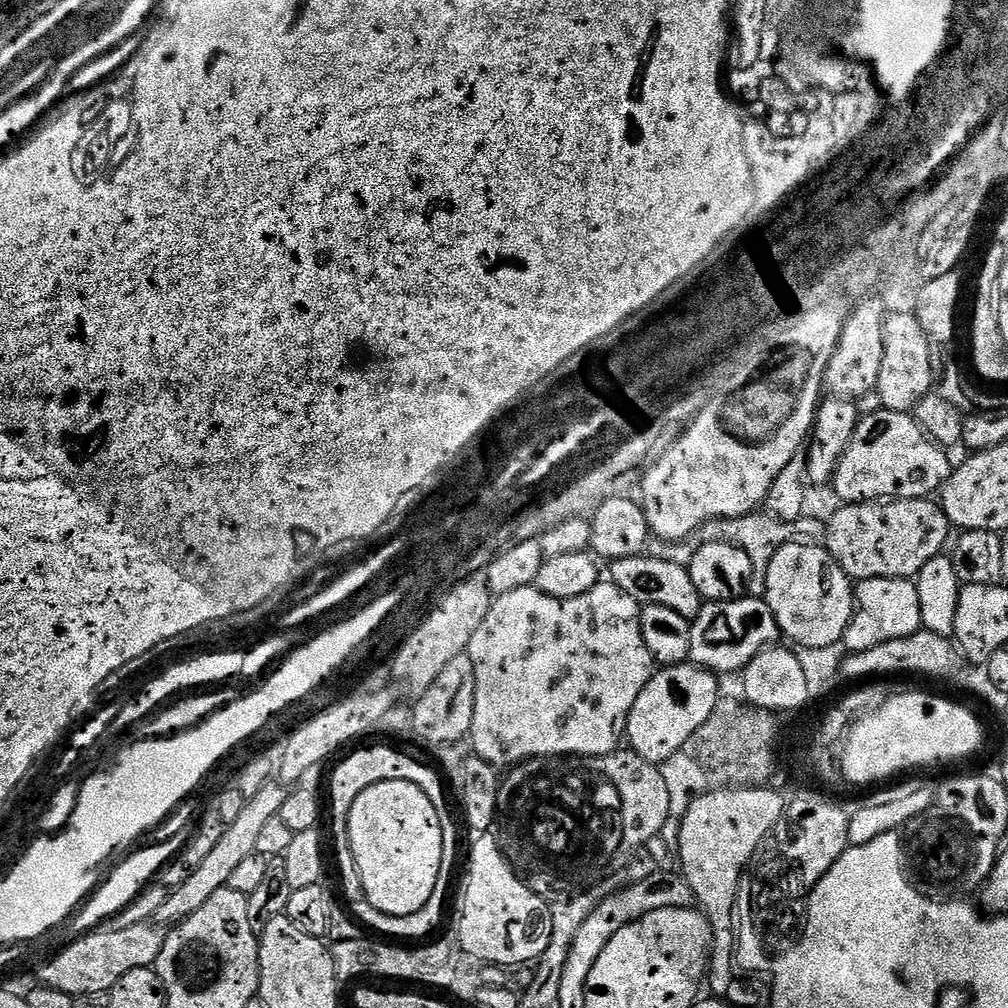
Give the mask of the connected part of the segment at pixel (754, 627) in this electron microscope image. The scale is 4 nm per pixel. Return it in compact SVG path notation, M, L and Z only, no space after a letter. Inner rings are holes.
M745 595L738 600L709 600L701 603L700 613L690 622L690 654L688 660L698 664L709 672L723 674L723 672L743 673L744 667L753 660L764 648L771 648L777 643L776 636L781 635L780 627L776 624L770 606L763 599L755 600Z

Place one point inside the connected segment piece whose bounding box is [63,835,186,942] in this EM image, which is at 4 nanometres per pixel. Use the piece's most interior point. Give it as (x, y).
(126, 884)

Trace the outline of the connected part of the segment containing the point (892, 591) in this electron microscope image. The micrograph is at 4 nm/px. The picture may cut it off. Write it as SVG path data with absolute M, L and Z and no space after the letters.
M870 578L861 580L854 588L854 611L852 621L844 632L843 647L848 647L849 653L862 650L874 650L874 646L882 646L882 642L890 642L894 638L906 638L921 631L922 610L918 606L918 590L911 579L899 580L898 578Z

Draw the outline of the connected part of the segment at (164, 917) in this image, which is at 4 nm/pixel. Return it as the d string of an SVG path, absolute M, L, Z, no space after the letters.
M269 782L258 794L245 799L242 814L235 819L232 825L225 827L222 839L214 845L213 852L202 862L202 866L198 866L198 870L194 870L194 874L190 874L190 878L186 878L186 882L182 882L182 886L169 891L166 902L162 902L161 908L156 911L154 920L157 925L175 926L179 924L190 914L194 914L194 910L202 910L202 906L206 906L206 902L210 902L210 897L218 894L218 890L227 888L236 867L245 858L250 858L250 854L256 852L258 837L266 826L266 822L270 822L270 818L279 815L283 803L286 802L289 791L282 790L279 786L281 787L279 783Z

